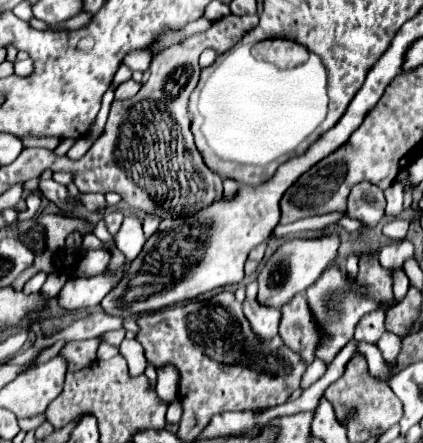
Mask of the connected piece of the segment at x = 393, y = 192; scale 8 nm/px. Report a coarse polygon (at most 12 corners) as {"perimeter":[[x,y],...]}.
{"perimeter":[[394,182],[384,194],[386,216],[396,218],[404,210],[402,186]]}

